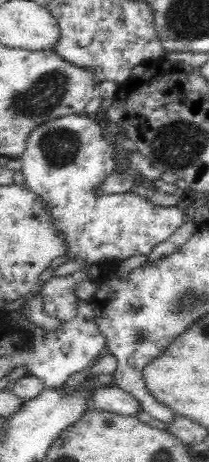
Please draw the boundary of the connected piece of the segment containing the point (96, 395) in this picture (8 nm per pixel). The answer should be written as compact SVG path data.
M114 384L92 390L91 403L95 409L123 416L134 416L137 411L143 410L138 401Z

